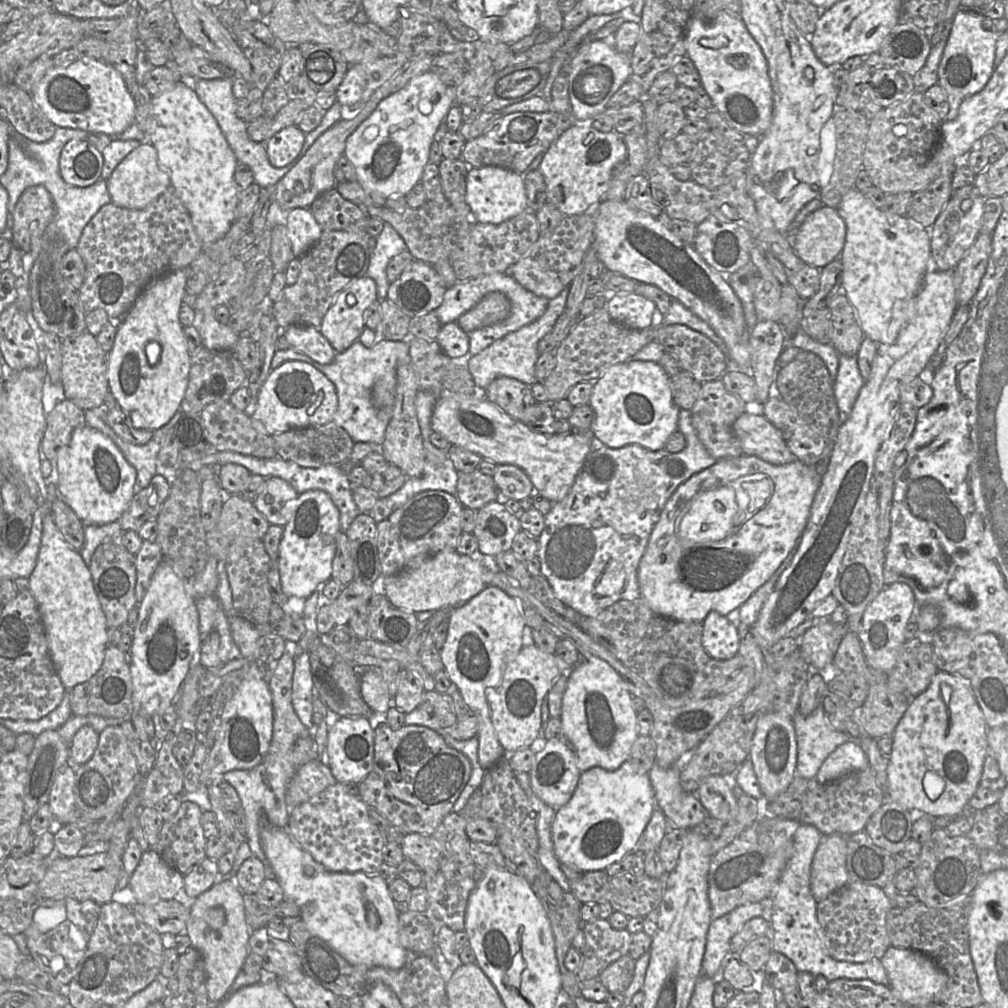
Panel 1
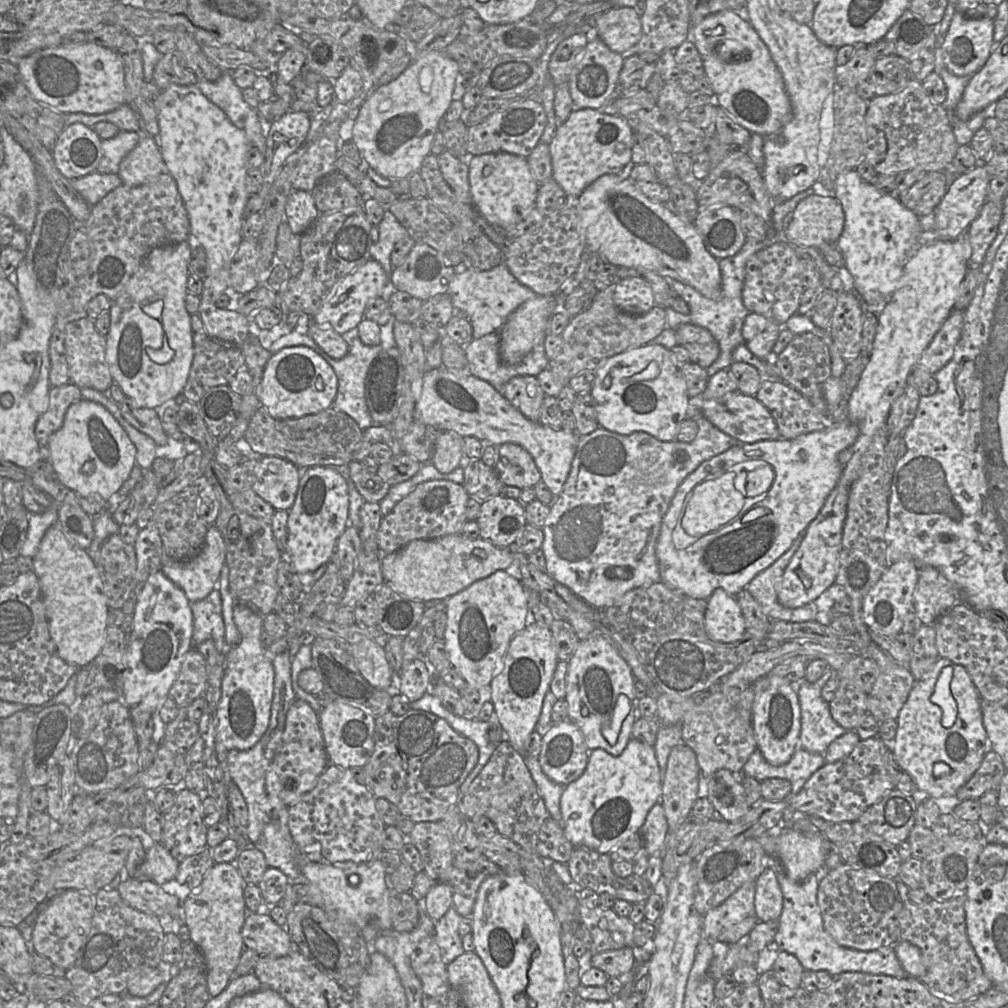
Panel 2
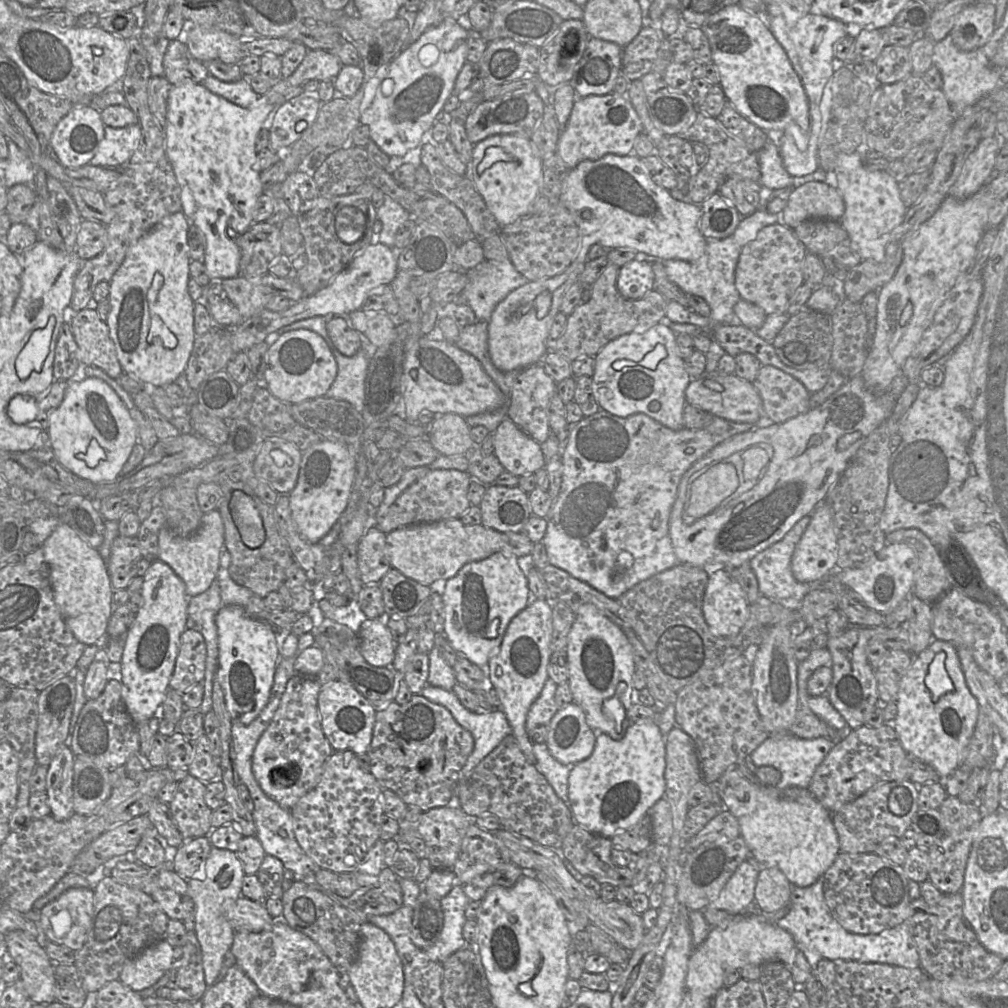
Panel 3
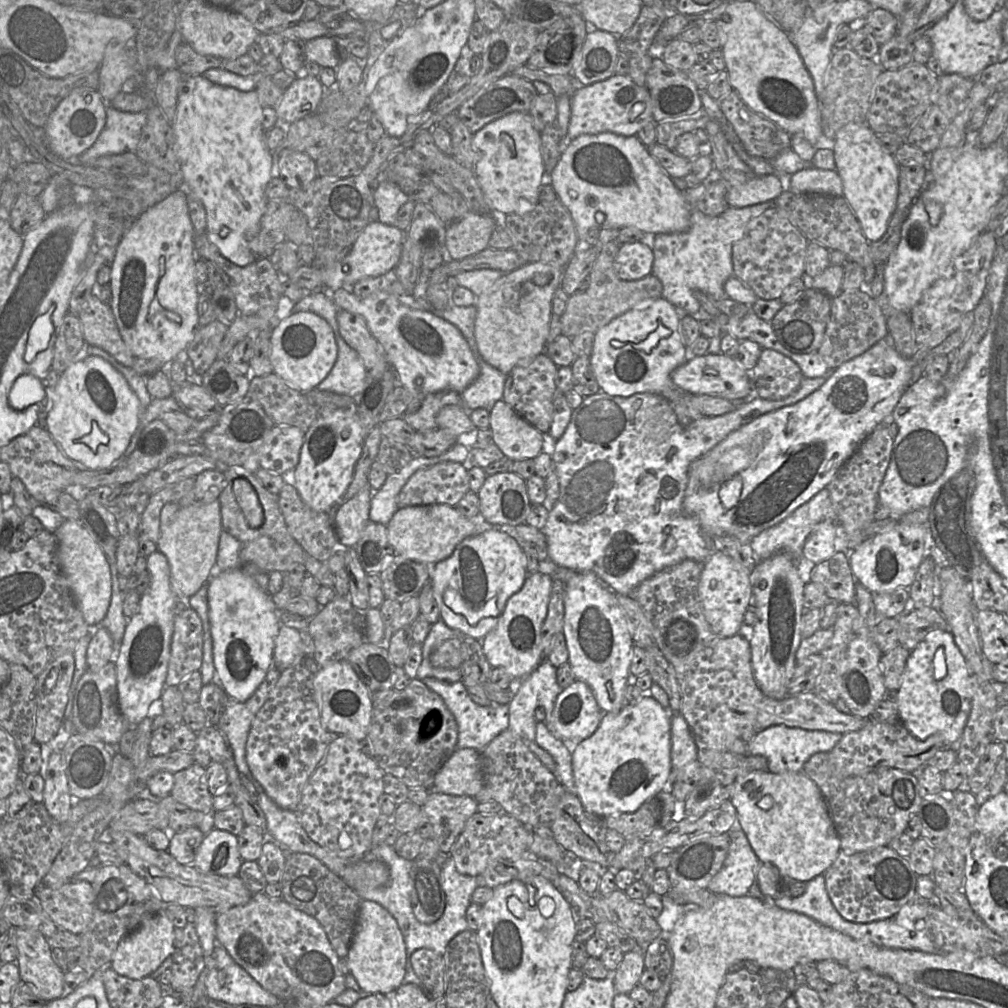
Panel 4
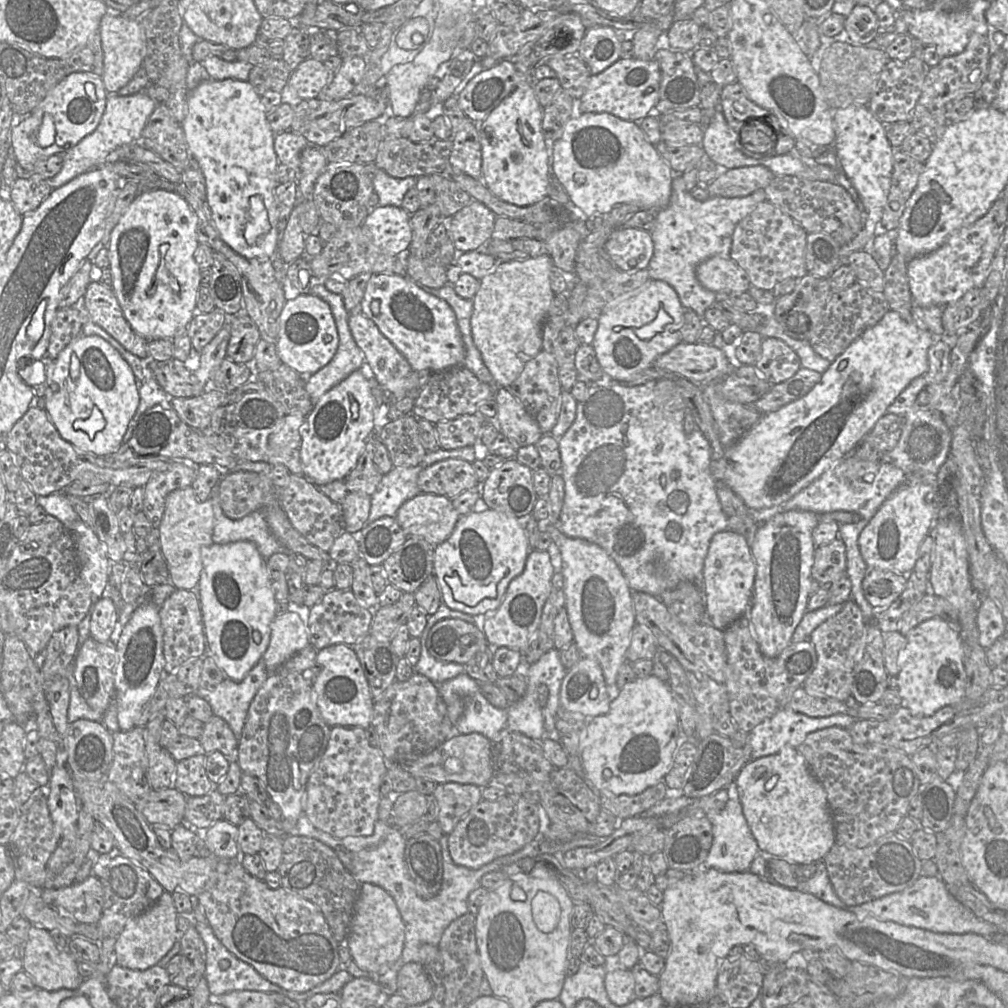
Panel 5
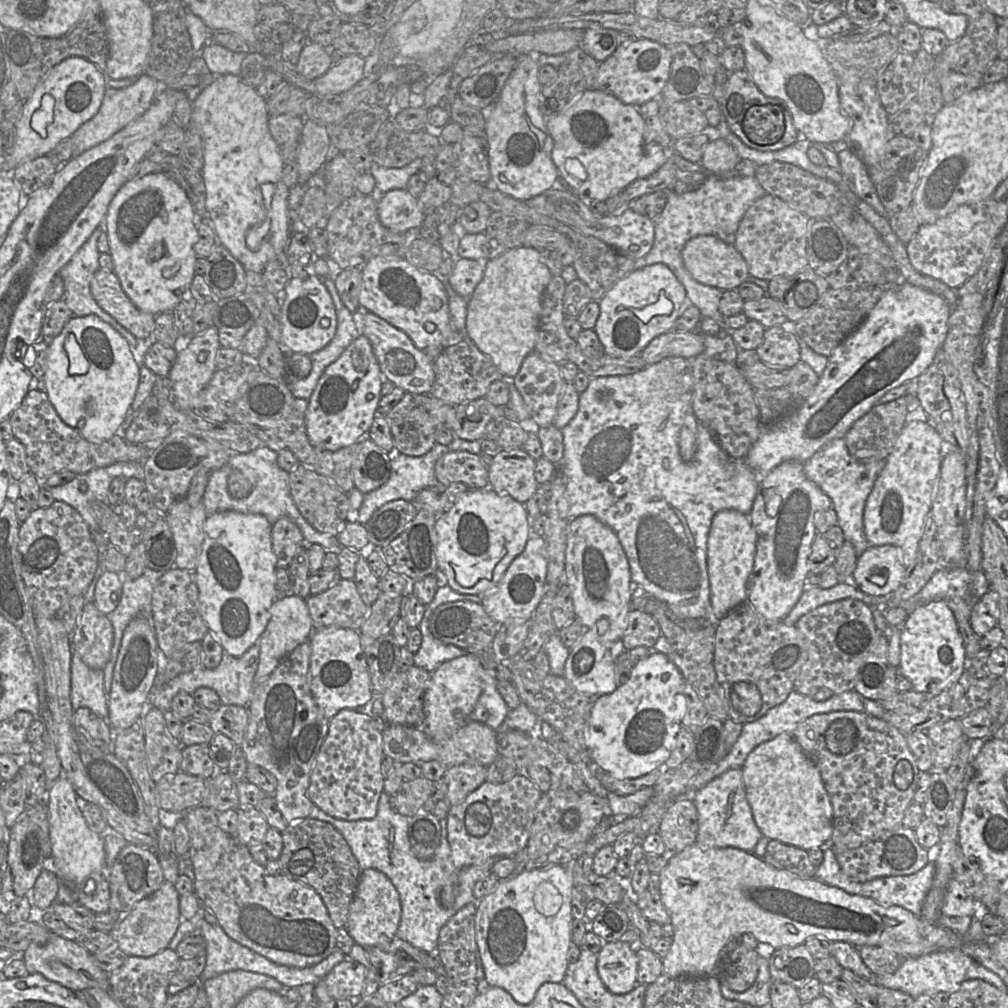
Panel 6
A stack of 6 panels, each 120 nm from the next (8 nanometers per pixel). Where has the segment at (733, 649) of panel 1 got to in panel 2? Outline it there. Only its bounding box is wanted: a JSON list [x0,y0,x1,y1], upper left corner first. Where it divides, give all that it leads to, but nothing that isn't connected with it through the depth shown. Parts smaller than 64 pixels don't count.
[704,588,745,643]

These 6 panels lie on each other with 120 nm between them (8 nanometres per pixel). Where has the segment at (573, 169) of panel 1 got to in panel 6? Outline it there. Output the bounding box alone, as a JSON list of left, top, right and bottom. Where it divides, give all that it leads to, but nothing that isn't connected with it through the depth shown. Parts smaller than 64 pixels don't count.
[596,38,672,106]

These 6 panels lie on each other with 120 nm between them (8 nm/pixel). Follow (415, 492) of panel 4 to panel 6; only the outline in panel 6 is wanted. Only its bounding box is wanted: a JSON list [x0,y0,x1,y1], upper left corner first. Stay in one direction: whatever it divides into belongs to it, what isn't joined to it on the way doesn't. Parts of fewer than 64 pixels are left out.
[434,451,489,489]

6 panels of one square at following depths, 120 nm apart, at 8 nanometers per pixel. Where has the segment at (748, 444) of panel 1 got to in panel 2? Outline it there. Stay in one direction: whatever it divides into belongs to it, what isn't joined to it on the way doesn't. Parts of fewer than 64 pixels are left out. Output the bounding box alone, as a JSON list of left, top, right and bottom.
[700,390,781,444]

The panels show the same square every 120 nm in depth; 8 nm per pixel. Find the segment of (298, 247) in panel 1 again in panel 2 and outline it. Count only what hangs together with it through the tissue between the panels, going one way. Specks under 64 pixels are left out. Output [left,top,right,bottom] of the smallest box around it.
[285,190,320,235]

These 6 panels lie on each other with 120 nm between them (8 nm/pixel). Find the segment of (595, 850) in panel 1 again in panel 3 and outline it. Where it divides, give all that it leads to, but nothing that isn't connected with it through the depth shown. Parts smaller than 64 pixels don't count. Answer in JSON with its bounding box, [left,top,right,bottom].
[568,719,666,838]

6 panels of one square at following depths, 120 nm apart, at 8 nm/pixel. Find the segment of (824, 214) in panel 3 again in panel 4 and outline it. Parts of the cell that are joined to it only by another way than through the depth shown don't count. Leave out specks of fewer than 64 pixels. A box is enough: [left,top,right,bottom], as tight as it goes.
[785,166,843,195]

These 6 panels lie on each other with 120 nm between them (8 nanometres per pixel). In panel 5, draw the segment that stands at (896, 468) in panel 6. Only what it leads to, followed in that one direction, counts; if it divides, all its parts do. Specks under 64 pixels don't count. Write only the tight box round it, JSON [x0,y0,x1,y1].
[859,474,937,578]

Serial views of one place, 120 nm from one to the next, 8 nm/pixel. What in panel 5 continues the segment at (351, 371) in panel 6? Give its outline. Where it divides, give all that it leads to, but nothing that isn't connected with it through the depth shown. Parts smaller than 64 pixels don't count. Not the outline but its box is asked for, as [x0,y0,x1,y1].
[300,369,375,486]

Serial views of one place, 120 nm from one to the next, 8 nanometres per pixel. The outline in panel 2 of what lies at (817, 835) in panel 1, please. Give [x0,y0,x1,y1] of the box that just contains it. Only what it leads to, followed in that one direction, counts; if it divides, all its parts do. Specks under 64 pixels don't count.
[766,855,907,978]

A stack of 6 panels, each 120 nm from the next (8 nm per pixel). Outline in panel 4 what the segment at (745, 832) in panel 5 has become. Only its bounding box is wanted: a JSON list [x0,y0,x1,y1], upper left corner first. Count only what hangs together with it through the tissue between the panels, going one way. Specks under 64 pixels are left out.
[708,820,760,897]

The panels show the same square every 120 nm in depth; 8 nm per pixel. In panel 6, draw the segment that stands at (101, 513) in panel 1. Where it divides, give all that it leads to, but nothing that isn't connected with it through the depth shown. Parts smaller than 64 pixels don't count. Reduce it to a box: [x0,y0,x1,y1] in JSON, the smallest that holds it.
[42,314,139,444]

